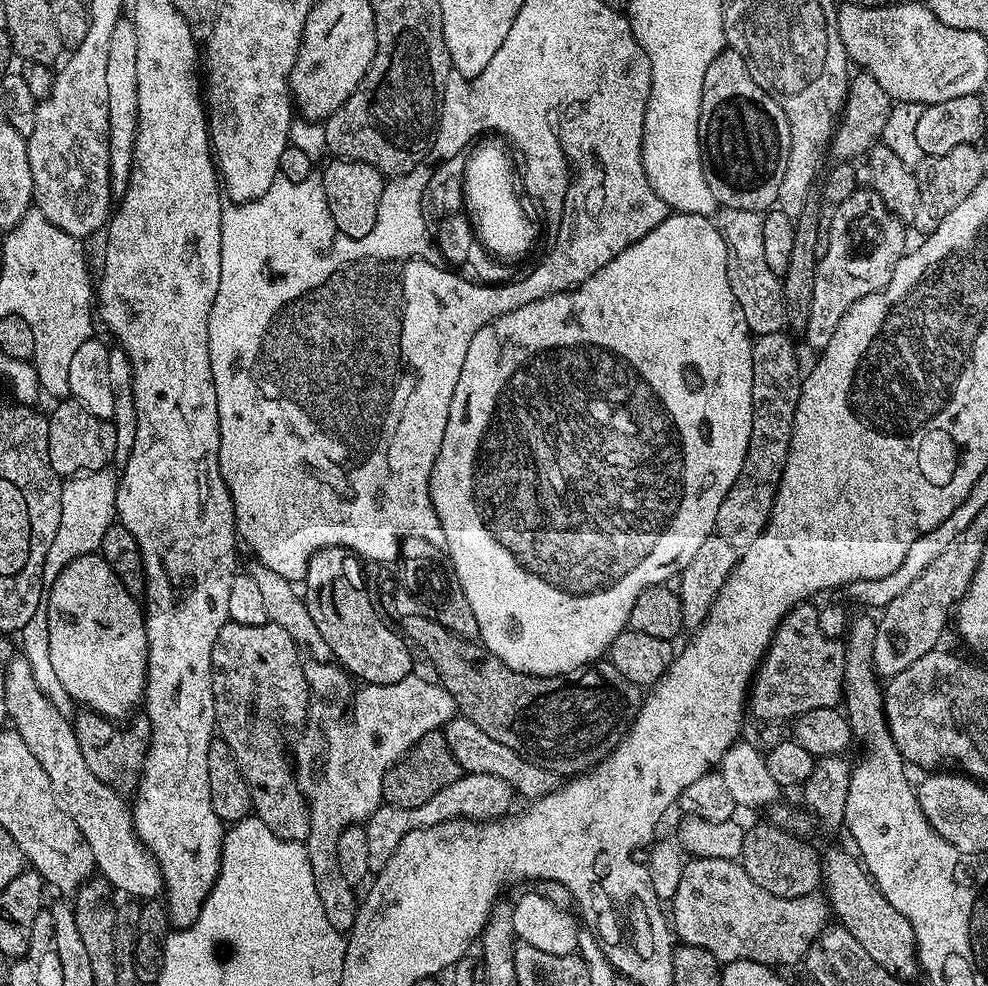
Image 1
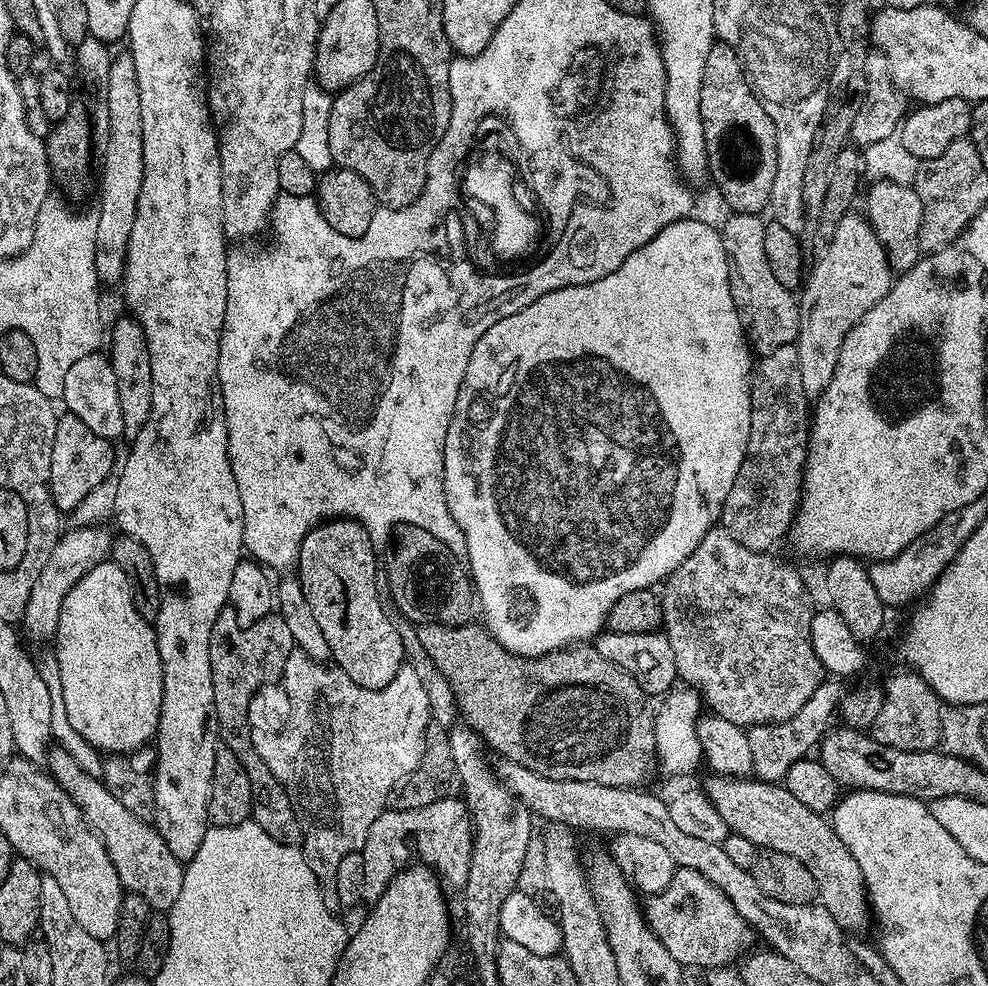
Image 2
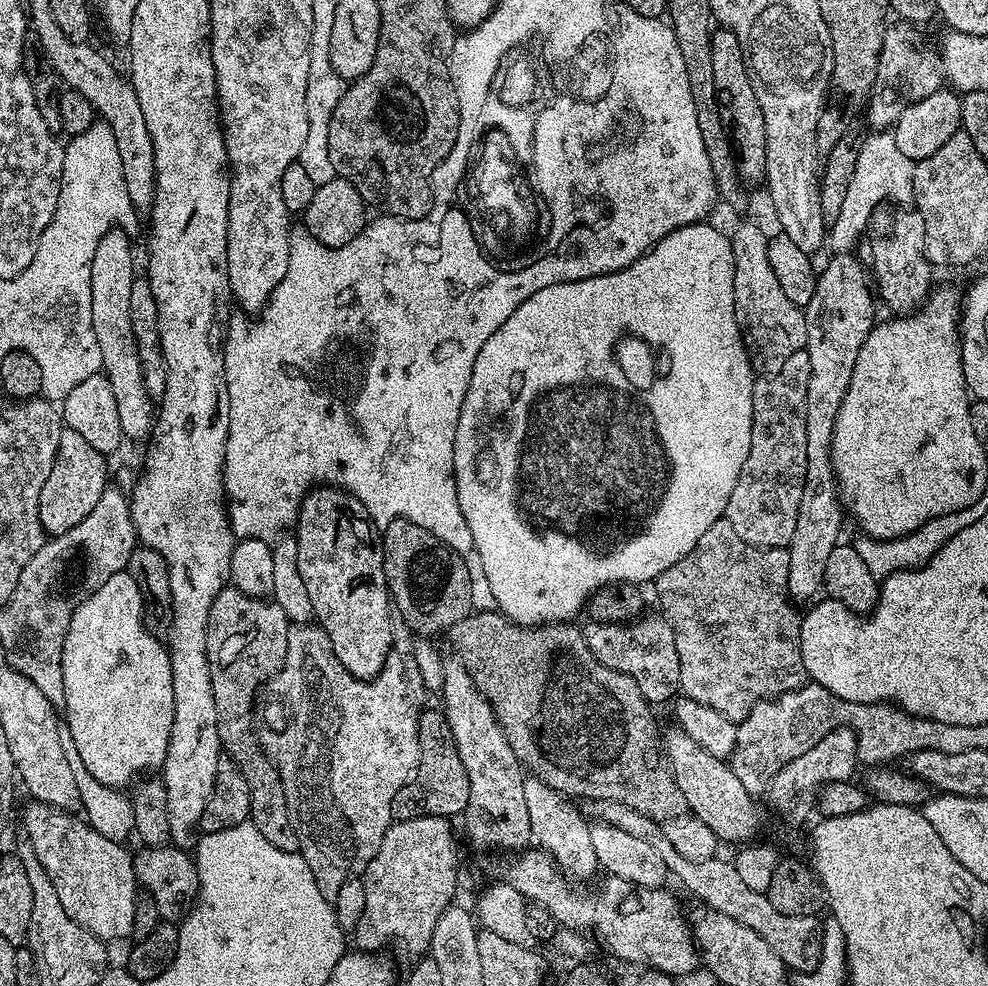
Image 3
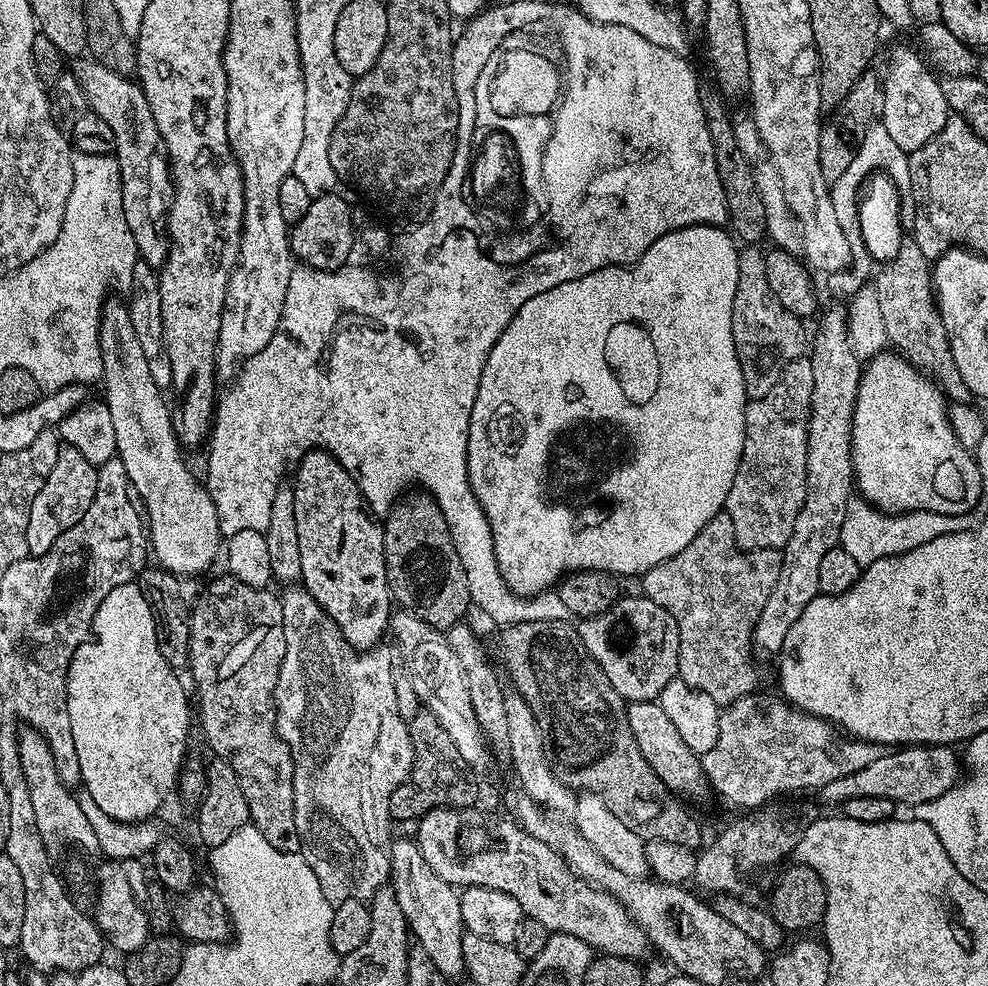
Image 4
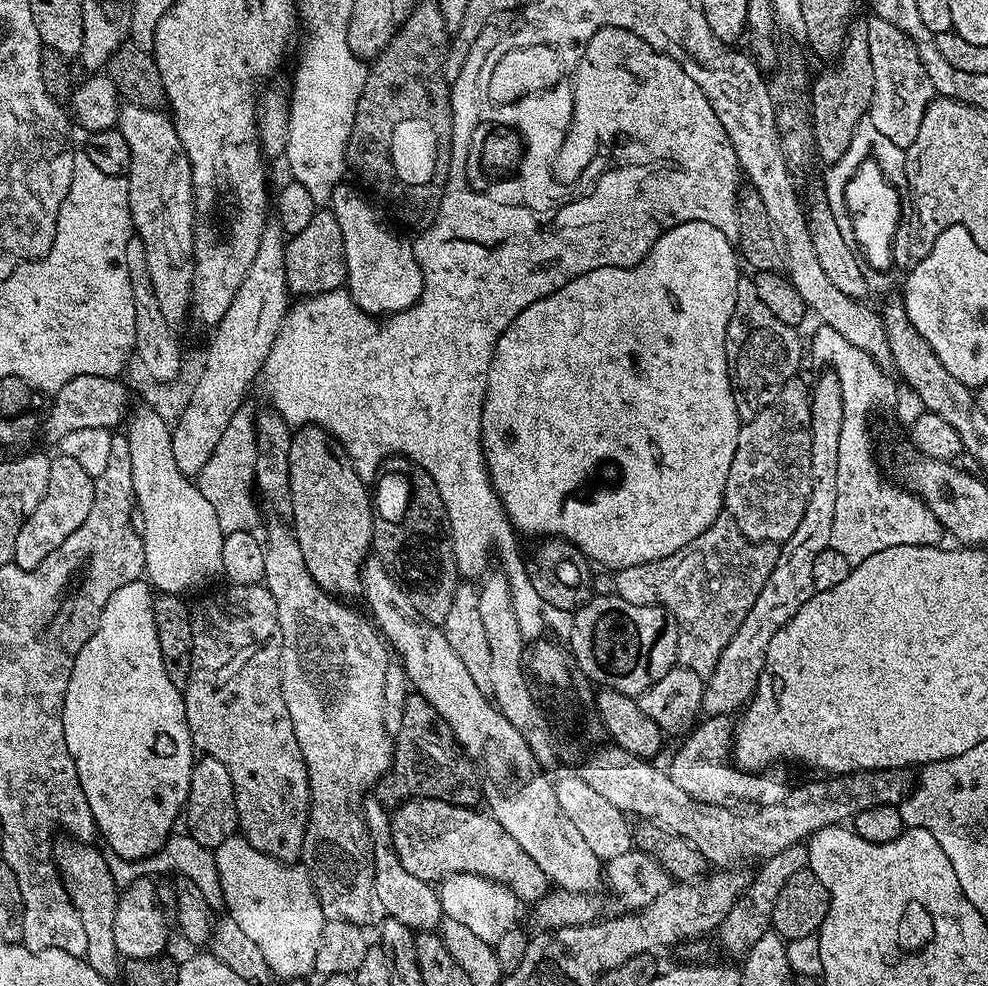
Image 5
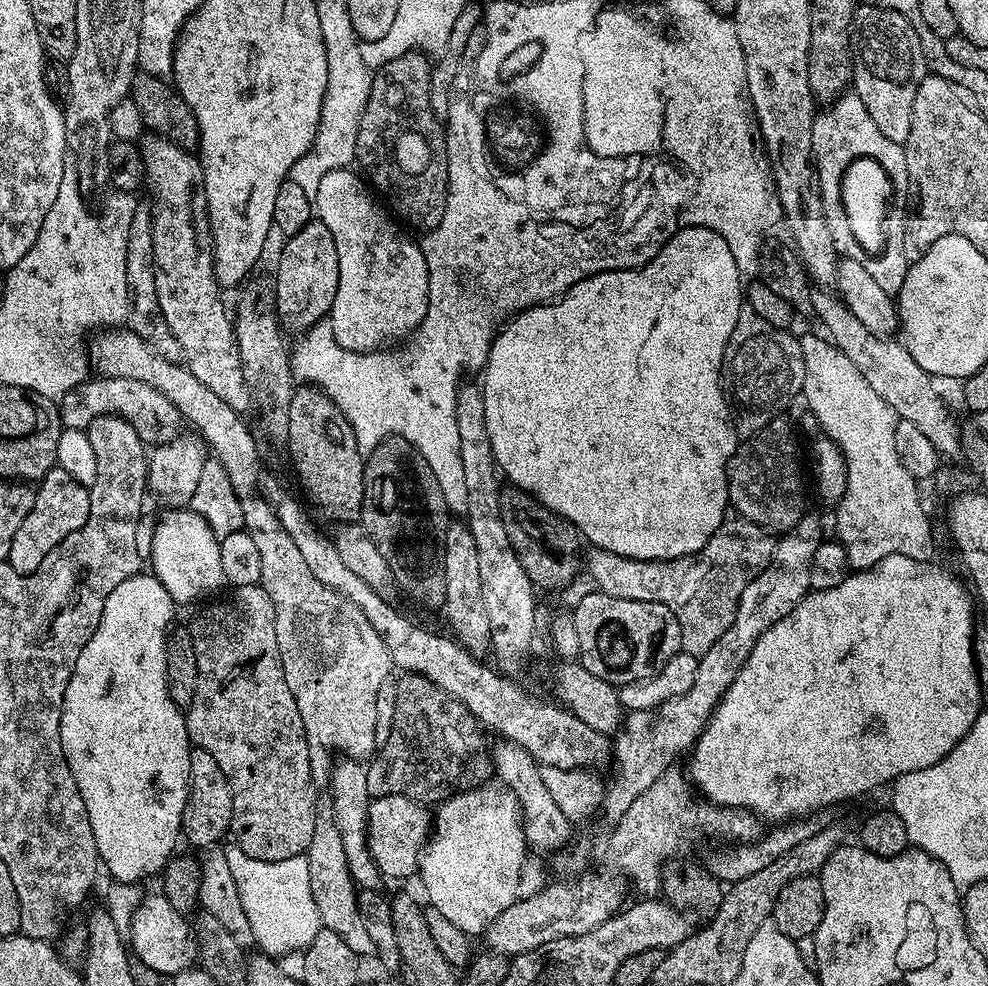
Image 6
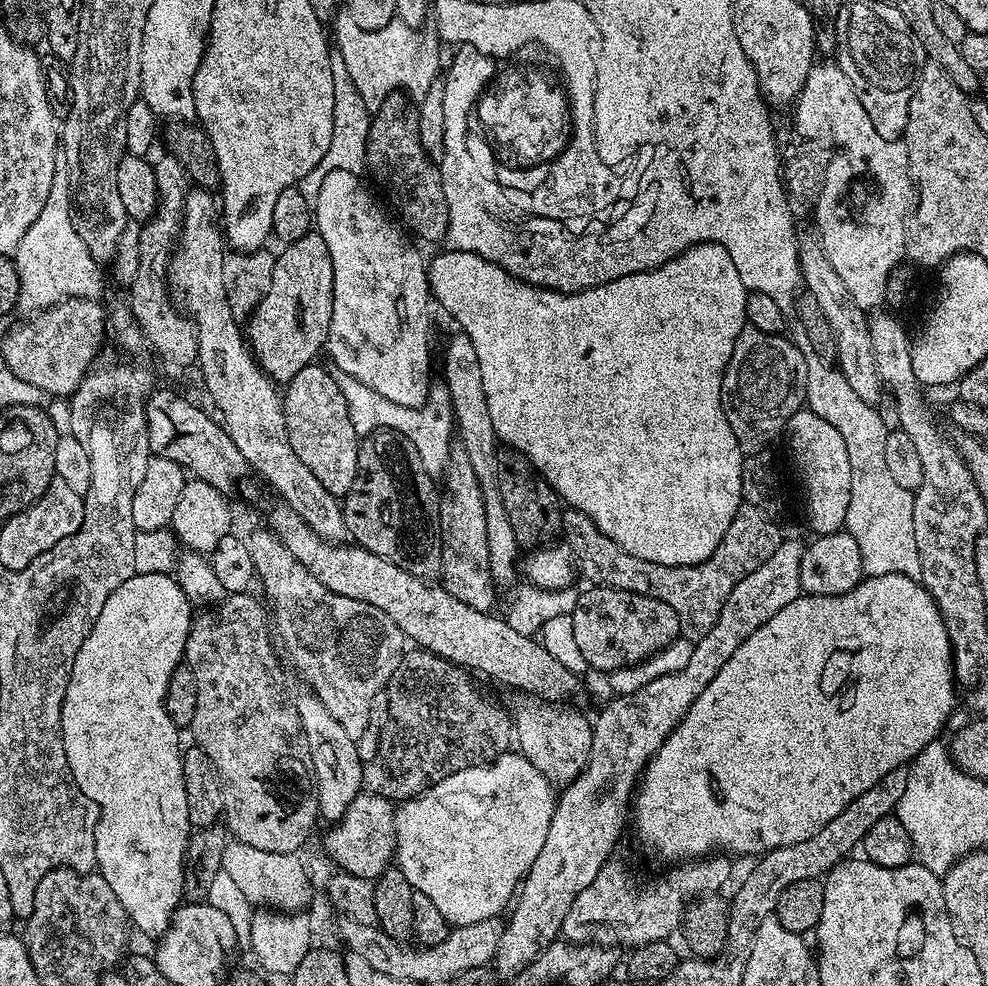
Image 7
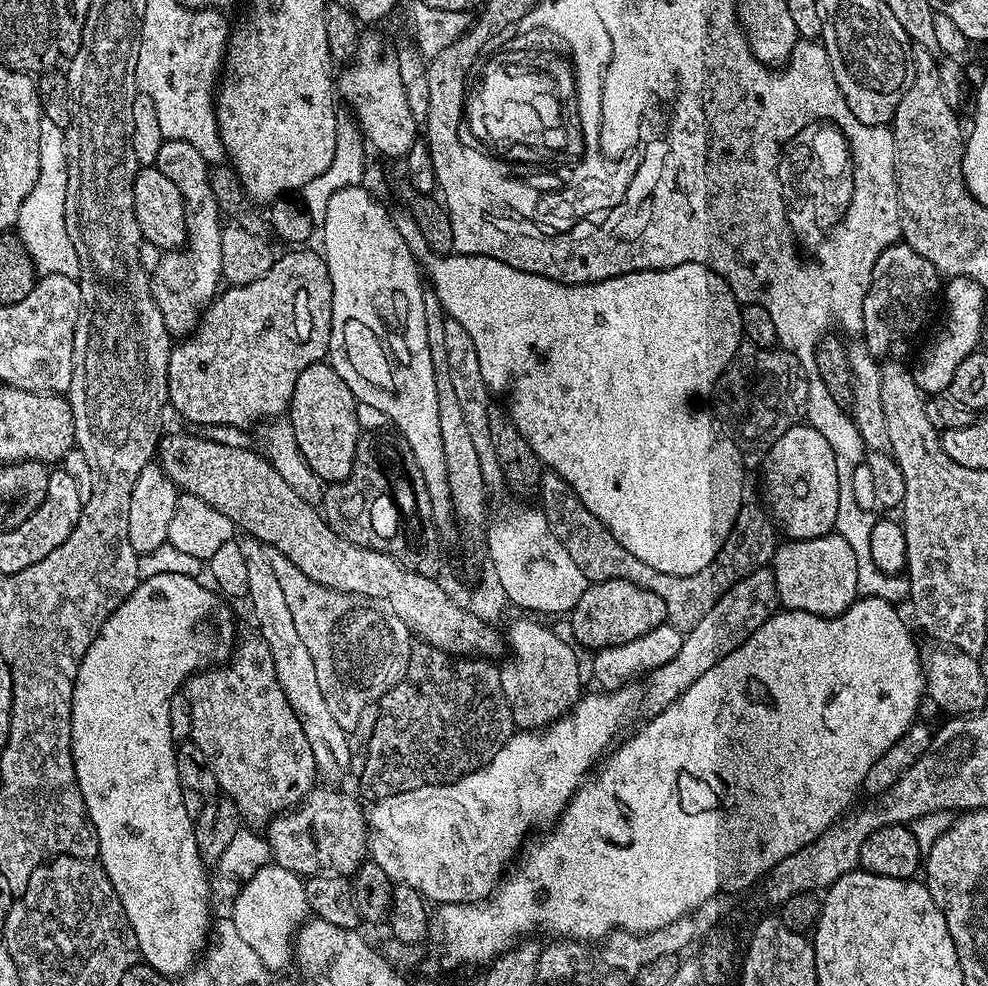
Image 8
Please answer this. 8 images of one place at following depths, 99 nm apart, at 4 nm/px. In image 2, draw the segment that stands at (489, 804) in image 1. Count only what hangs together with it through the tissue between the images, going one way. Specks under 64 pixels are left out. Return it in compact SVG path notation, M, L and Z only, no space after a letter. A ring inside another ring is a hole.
M449 794L418 810L385 810L378 814L378 818L374 818L374 826L370 826L362 849L365 860L362 894L365 901L377 900L388 883L396 877L396 873L411 861L408 859L415 852L425 860L421 860L425 865L434 869L435 875L449 889L463 889L472 861L472 816L463 799L456 797L455 800L454 797L455 795Z

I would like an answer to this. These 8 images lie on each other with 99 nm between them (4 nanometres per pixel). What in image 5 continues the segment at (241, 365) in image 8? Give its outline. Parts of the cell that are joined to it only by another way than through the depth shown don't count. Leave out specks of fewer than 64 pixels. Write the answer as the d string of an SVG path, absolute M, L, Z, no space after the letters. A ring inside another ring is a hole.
M330 210L316 211L314 218L310 218L309 224L285 243L284 257L286 258L288 291L293 297L317 296L319 292L334 292L345 287L348 267L346 266L346 254L342 246L342 230L338 227L338 218Z

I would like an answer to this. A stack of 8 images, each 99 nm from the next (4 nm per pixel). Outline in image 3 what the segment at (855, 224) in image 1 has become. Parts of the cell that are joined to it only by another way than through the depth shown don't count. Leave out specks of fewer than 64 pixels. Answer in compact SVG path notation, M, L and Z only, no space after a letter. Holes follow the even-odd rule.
M836 254L831 258L833 260L817 275L814 298L810 298L807 308L804 309L810 378L806 390L806 482L802 486L802 502L798 506L798 526L794 526L794 538L790 538L787 546L790 558L788 595L793 601L808 599L811 601L817 595L815 592L821 591L826 558L830 558L830 550L834 550L842 540L840 527L843 526L844 520L846 521L846 512L841 505L836 475L832 470L834 422L838 416L842 398L846 396L846 386L850 386L850 374L854 370L854 362L858 362L858 350L862 350L862 342L866 342L868 332L874 326L874 319L872 320L874 292L870 287L870 276L865 265L863 268L855 260L857 257L852 254Z

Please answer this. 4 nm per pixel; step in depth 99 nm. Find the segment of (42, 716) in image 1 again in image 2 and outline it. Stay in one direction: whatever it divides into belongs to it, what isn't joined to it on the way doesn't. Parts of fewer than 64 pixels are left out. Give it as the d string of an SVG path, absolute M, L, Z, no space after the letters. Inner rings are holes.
M56 746L51 749L51 764L50 774L78 806L93 832L102 838L106 854L110 854L110 862L114 870L118 870L118 878L125 893L140 894L146 898L152 910L160 914L167 913L174 902L178 902L178 893L182 891L184 864L170 850L170 846L166 846L160 829L130 814L130 810L126 810L126 806L122 806L122 802L110 794L108 787L97 777L88 776L64 748Z

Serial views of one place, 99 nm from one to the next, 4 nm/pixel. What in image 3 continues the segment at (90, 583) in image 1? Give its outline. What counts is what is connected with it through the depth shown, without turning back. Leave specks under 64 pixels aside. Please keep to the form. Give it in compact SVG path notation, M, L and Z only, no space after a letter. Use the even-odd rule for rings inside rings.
M116 572L76 607L62 646L63 719L90 774L108 788L117 790L127 789L140 778L135 776L151 768L163 769L170 730L174 726L174 674L170 670L167 647L144 625L144 606L132 573Z

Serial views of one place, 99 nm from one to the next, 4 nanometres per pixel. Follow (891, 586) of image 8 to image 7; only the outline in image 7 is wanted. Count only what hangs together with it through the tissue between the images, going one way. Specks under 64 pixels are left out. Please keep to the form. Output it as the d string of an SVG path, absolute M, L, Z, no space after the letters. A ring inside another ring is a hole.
M811 354L805 355L804 361L808 371L806 408L834 426L835 430L842 434L846 450L849 451L853 489L850 492L850 506L846 510L843 527L854 538L854 542L858 542L858 550L862 554L862 566L865 573L868 576L902 574L913 578L919 577L918 542L914 542L913 493L909 489L898 486L898 482L894 482L894 478L890 478L884 465L884 447L890 431L889 425L884 425L883 418L876 413L877 409L873 405L862 402L862 398L858 398L858 394L854 394L854 390L850 388L850 382L846 382L839 367Z

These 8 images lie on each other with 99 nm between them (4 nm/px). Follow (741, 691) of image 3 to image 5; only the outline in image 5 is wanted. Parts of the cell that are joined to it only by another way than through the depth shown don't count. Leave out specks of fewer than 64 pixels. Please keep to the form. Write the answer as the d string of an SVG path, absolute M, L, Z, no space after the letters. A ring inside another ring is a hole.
M721 514L694 542L686 542L682 550L674 550L666 558L658 558L654 562L642 562L638 566L626 566L615 569L615 595L626 602L635 604L658 604L666 609L678 626L678 654L679 667L694 670L694 674L705 678L711 676L714 666L718 666L718 658L722 650L726 650L726 642L734 638L736 628L742 626L746 614L750 614L750 606L754 606L754 598L762 594L762 586L766 586L766 578L770 578L770 570L778 562L780 545L757 544L755 540L748 540L740 535L734 527L731 516Z

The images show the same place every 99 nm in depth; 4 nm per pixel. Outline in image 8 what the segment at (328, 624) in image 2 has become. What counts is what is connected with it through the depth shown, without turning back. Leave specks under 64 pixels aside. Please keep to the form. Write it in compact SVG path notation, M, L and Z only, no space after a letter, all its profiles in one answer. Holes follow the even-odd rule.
M321 362L306 366L302 374L298 374L298 382L294 382L294 394L290 405L290 423L294 430L294 438L298 442L298 450L302 450L302 458L318 474L318 478L325 482L339 482L347 479L351 473L352 463L355 458L355 446L362 431L356 417L357 399L350 386L338 378L331 364Z

